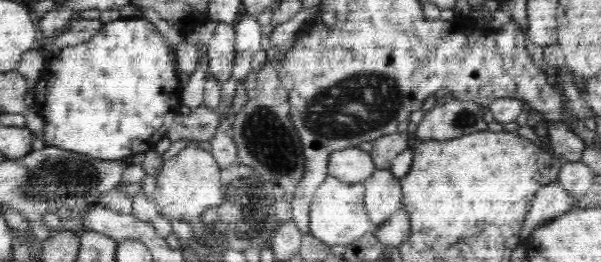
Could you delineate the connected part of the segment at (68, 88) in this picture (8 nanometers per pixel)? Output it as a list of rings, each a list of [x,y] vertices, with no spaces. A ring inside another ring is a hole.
[[[145,17],[119,18],[105,23],[103,28],[87,42],[75,46],[66,46],[51,55],[49,61],[41,69],[38,81],[34,86],[34,106],[37,109],[37,114],[40,114],[44,120],[44,135],[42,138],[45,145],[83,153],[104,161],[123,160],[129,156],[133,157],[139,152],[146,153],[149,149],[153,149],[161,138],[166,136],[169,127],[179,114],[183,89],[179,81],[179,71],[176,68],[175,54],[173,54],[171,48],[165,45],[157,27]]]

